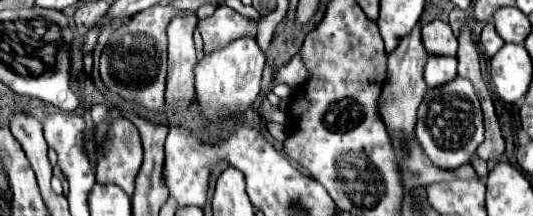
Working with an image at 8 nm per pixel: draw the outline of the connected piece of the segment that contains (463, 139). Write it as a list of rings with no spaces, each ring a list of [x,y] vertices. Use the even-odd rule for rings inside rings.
[[[456,77],[444,87],[428,91],[418,107],[418,121],[414,133],[418,143],[436,167],[458,169],[466,165],[470,157],[476,153],[476,147],[484,141],[482,109],[472,83],[468,79]]]

